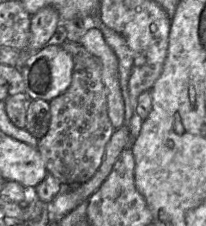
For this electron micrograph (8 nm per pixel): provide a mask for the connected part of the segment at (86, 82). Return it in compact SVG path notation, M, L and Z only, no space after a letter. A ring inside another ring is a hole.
M59 37L59 43L73 58L72 81L68 89L49 101L50 124L47 133L38 140L37 149L53 175L64 187L88 181L99 169L106 144L115 128L107 113L107 98L98 58L81 44Z

